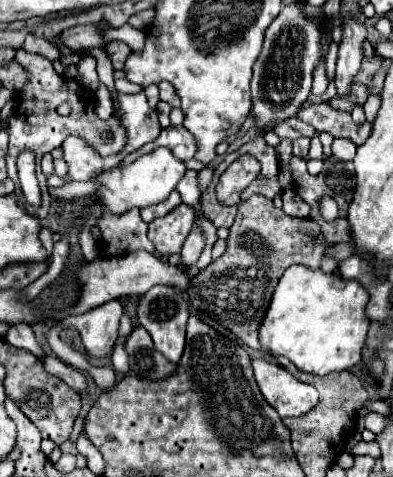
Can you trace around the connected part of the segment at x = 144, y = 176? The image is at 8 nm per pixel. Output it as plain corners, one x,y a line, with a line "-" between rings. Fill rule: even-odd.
156,148
144,156
140,156
138,160
134,160
128,166
122,168
112,168
106,170
98,182
102,184
94,194
92,200
96,202
104,202
112,212
124,212
128,208
146,208
146,206
154,206
158,202
162,202
164,198
168,198
168,194
176,188
178,180
184,178
186,172
186,164
182,160
178,160
170,148

